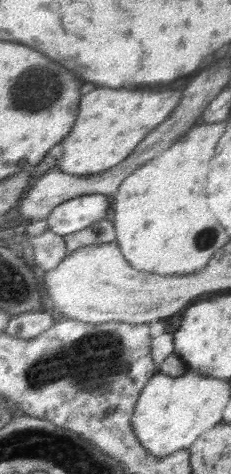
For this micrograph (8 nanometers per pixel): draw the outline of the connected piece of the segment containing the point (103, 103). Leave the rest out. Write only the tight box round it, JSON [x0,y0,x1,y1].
[56,88,181,177]

